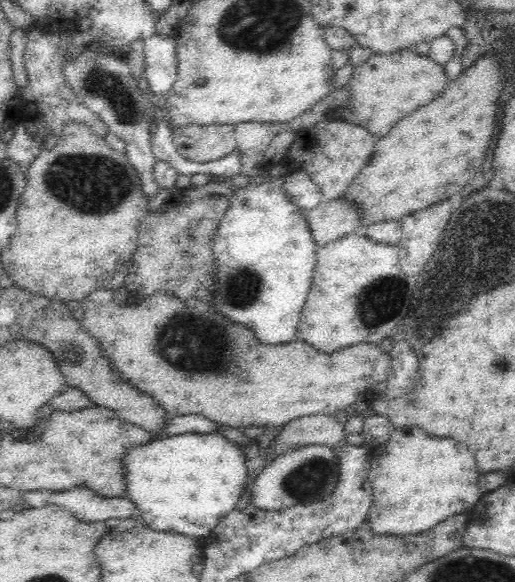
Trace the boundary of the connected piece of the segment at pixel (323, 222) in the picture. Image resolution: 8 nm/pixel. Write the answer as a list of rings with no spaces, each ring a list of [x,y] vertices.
[[[342,196],[332,200],[323,200],[315,209],[304,210],[313,240],[319,247],[332,241],[357,235],[364,228],[362,211],[354,202]]]

